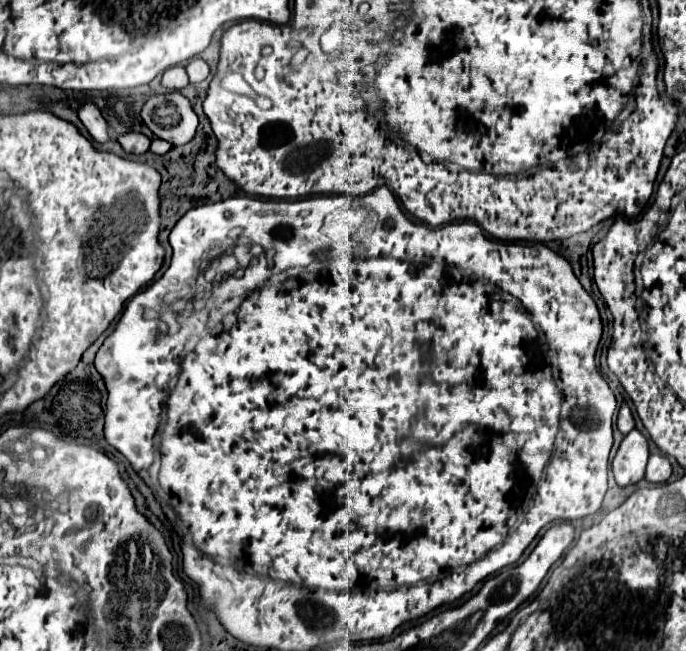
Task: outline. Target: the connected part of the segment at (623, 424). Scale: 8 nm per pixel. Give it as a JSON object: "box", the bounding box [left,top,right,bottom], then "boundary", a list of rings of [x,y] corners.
{"box":[618,403,634,435],"boundary":[[[624,403],[622,407],[620,407],[620,411],[618,411],[618,431],[622,433],[622,435],[626,435],[626,433],[630,433],[634,429],[634,417],[632,417],[632,413],[630,413],[630,407]]]}

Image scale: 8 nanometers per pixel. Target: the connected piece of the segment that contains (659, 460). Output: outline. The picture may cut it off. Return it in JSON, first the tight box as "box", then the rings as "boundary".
{"box":[646,455,670,483],"boundary":[[[650,455],[648,467],[646,467],[646,481],[648,483],[666,483],[670,477],[670,461],[664,455]]]}

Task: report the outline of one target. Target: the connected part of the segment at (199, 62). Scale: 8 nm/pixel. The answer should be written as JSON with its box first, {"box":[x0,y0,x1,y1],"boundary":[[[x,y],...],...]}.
{"box":[186,57,210,83],"boundary":[[[194,57],[188,65],[186,65],[186,71],[188,71],[188,77],[190,77],[190,83],[200,83],[208,77],[210,69],[208,69],[208,63],[200,57]]]}

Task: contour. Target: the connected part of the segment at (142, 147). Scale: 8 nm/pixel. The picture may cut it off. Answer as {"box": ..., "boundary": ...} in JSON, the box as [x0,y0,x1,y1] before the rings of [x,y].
{"box":[118,131,150,153],"boundary":[[[128,131],[126,135],[120,135],[118,141],[124,147],[124,151],[128,151],[128,153],[146,153],[150,147],[150,139],[146,135],[132,133],[132,131]]]}

